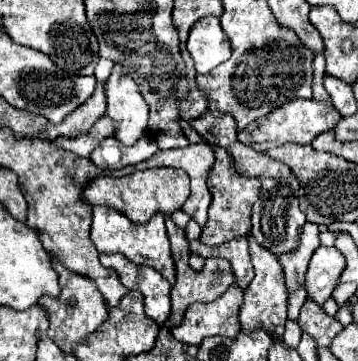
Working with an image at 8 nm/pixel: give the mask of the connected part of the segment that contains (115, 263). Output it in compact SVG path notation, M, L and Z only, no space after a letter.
M101 255L101 263L119 273L121 283L127 289L139 289L145 297L145 313L157 323L163 325L171 313L171 285L151 267L135 265L125 255Z

